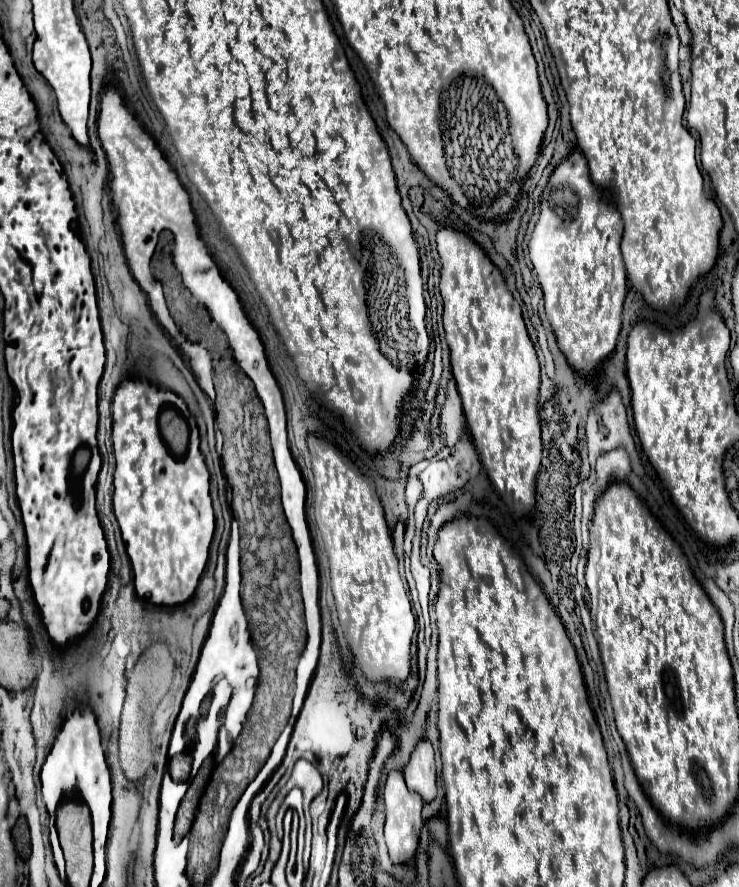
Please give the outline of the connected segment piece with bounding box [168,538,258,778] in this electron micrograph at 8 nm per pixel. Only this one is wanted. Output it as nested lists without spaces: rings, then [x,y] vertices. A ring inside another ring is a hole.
[[[232,538],[226,552],[226,588],[218,602],[218,608],[214,612],[208,638],[202,646],[200,660],[196,664],[196,670],[192,674],[192,680],[188,684],[186,696],[182,700],[182,708],[178,712],[170,748],[168,754],[184,752],[186,740],[184,740],[184,724],[194,720],[197,725],[198,741],[192,750],[191,777],[198,773],[198,770],[208,759],[211,752],[226,752],[232,748],[234,740],[240,734],[240,728],[246,720],[246,714],[252,706],[254,686],[258,678],[258,660],[250,642],[248,632],[248,620],[242,610],[240,602],[240,568],[238,568],[238,538]],[[202,704],[208,704],[205,715],[201,711]]]

